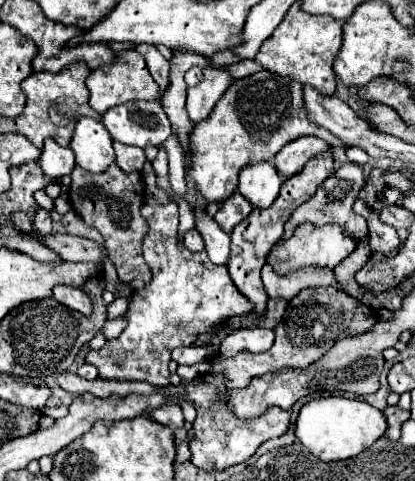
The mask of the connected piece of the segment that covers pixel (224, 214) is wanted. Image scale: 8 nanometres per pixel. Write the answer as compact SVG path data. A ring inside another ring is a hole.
M236 191L232 197L228 197L228 199L220 205L220 209L218 209L218 213L214 215L214 219L216 219L216 223L220 225L222 231L232 233L234 225L238 225L242 219L246 219L246 217L250 215L250 211L252 211L252 205Z

